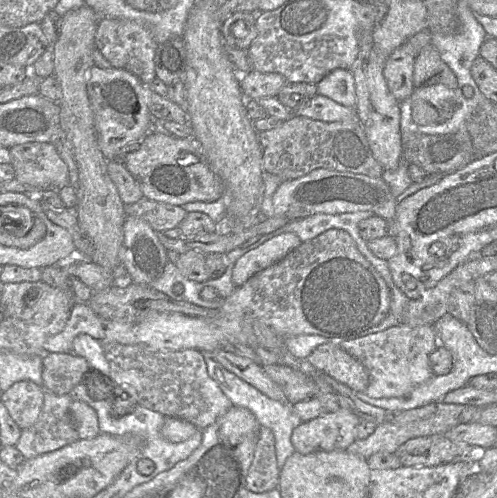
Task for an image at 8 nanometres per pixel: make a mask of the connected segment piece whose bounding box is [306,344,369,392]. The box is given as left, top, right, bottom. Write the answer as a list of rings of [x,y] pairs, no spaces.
[[[318,346],[306,360],[338,382],[355,392],[365,392],[369,385],[369,373],[365,366],[340,346]]]

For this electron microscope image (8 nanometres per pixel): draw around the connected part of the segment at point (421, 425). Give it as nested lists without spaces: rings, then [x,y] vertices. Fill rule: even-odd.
[[[434,402],[422,407],[400,412],[396,414],[392,420],[380,424],[366,439],[356,439],[347,450],[365,459],[368,459],[370,456],[378,452],[394,453],[402,444],[410,439],[436,434],[444,435],[447,431],[457,425],[470,424],[460,422],[460,414],[465,410],[465,408],[466,405],[462,404]]]

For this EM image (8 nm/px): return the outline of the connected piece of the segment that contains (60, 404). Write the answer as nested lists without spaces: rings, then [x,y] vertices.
[[[44,389],[44,402],[38,419],[32,426],[22,430],[20,439],[15,445],[25,460],[58,450],[79,439],[70,411],[72,402],[73,399],[69,394],[56,395]]]

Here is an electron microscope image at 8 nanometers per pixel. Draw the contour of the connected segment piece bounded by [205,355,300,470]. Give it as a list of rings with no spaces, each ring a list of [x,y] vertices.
[[[205,355],[205,361],[209,377],[219,386],[221,391],[231,401],[231,403],[234,406],[250,410],[255,415],[261,426],[265,426],[273,432],[275,438],[277,465],[281,470],[287,458],[295,452],[295,448],[291,442],[291,435],[294,428],[300,423],[300,421],[292,413],[291,405],[273,400],[264,395],[255,387],[251,386],[237,375],[224,368],[212,357]]]

